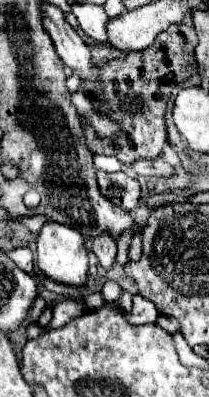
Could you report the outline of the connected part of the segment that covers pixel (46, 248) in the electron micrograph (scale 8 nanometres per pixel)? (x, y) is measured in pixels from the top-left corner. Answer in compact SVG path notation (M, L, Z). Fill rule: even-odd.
M49 222L43 226L37 238L37 268L43 276L65 284L65 286L85 286L89 278L89 264L87 264L87 248L83 246L83 236L69 226Z

